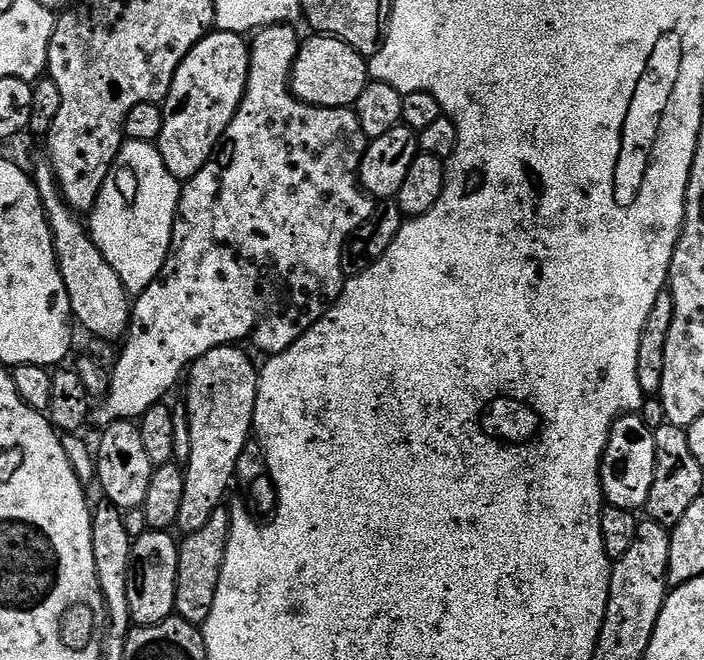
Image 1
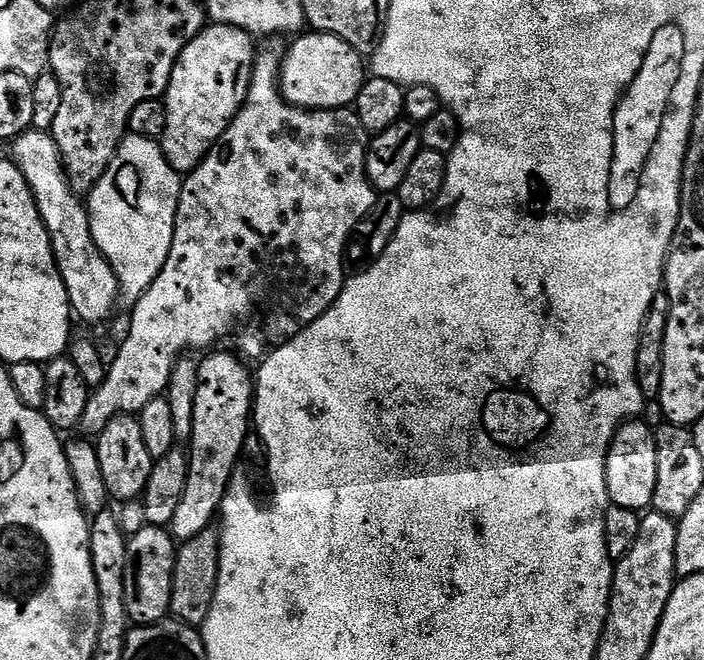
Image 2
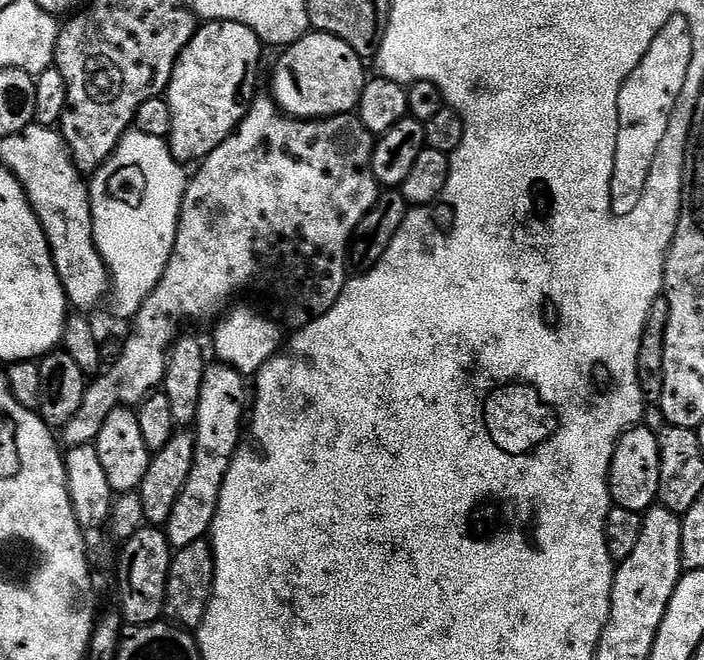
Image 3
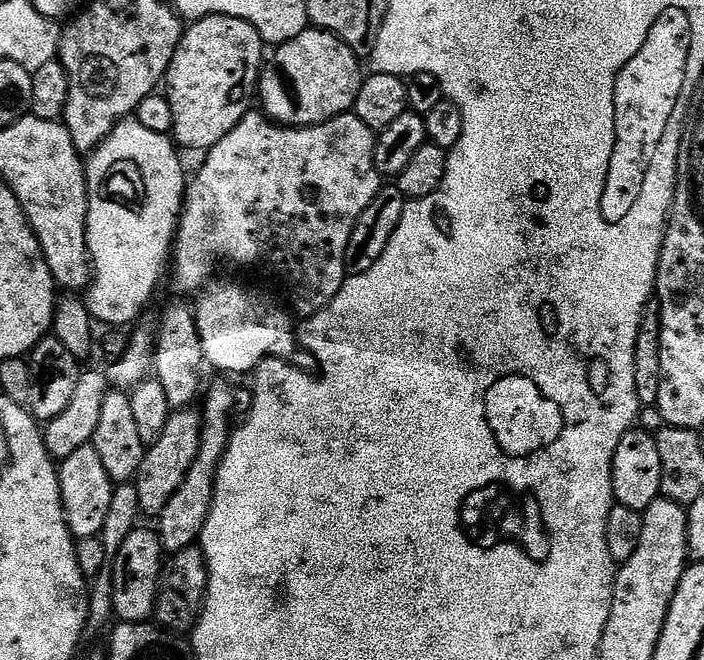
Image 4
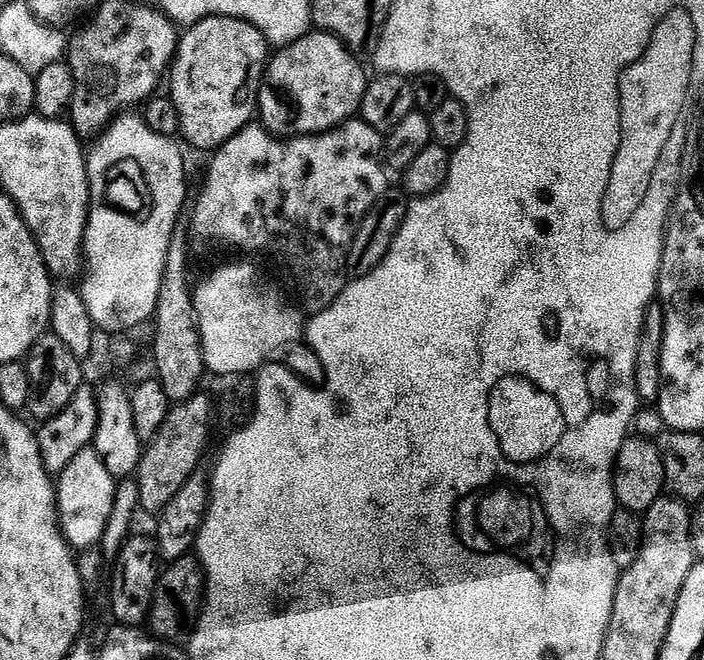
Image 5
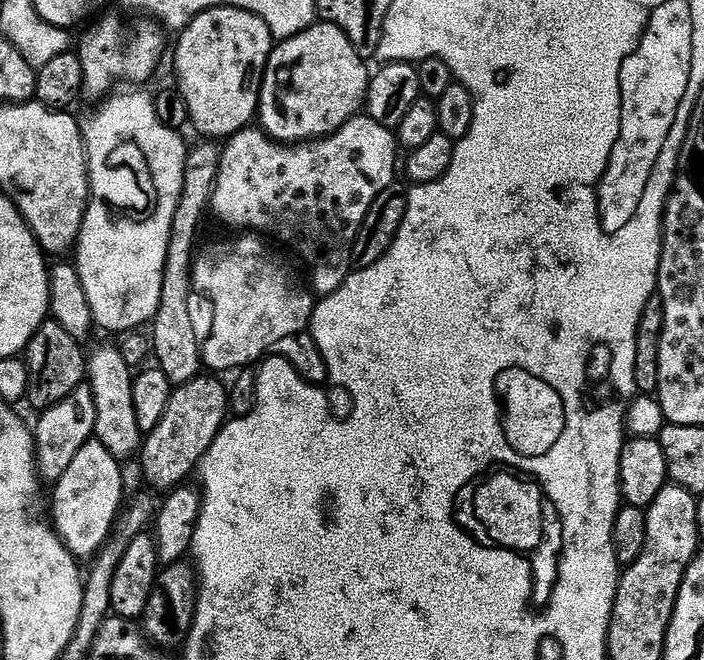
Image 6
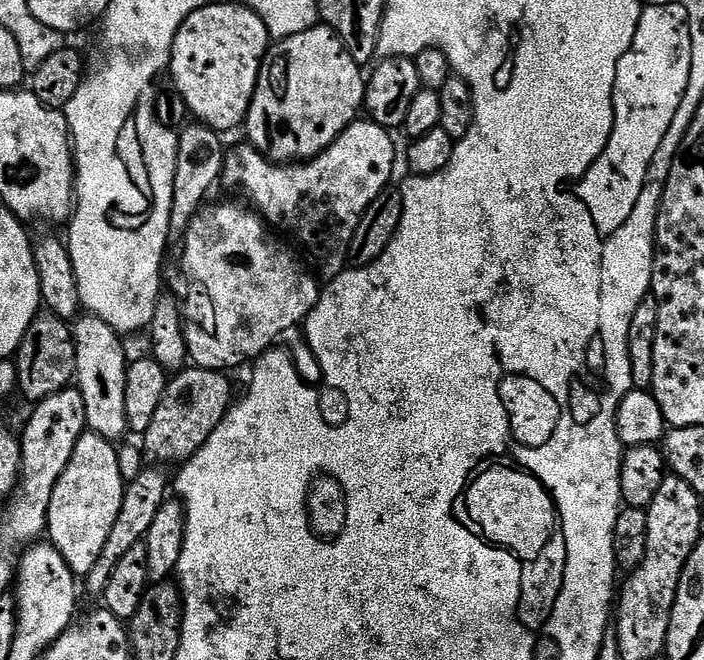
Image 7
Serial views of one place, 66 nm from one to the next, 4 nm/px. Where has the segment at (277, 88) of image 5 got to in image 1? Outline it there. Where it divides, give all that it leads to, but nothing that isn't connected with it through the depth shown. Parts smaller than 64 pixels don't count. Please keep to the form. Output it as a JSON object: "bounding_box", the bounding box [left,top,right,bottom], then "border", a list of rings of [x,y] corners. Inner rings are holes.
{"bounding_box":[290,34,370,108],"border":[[[316,34],[311,38],[313,40],[305,39],[301,43],[296,63],[292,65],[290,87],[293,96],[318,108],[352,108],[370,83],[368,60],[335,36]]]}

